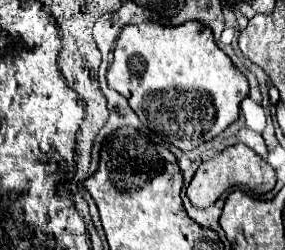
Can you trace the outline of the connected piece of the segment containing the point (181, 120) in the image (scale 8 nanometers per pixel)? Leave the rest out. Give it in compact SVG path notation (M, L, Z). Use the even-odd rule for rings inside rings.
M151 20L127 24L115 44L113 62L107 70L107 84L111 90L123 94L129 100L129 106L151 132L155 142L173 144L181 150L193 150L201 144L201 140L207 142L221 134L239 118L239 104L249 94L247 78L215 44L211 28L203 26L201 22L187 22L181 26L163 26Z

